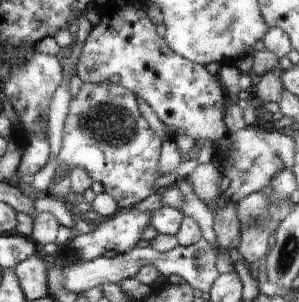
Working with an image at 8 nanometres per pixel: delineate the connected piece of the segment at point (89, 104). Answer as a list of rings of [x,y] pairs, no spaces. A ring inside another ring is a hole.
[[[84,83],[80,92],[71,98],[70,108],[68,108],[68,118],[64,122],[64,130],[62,130],[62,148],[56,156],[58,164],[61,168],[67,171],[74,168],[84,168],[86,174],[90,174],[94,183],[98,182],[103,186],[106,193],[110,194],[114,200],[118,203],[120,209],[134,208],[136,207],[146,196],[150,196],[152,192],[158,192],[159,190],[154,190],[154,180],[158,180],[158,172],[156,172],[156,166],[158,166],[158,154],[160,154],[160,136],[156,136],[156,132],[152,130],[150,124],[144,118],[143,113],[139,110],[138,97],[127,88],[120,85],[114,85],[110,83]]]

